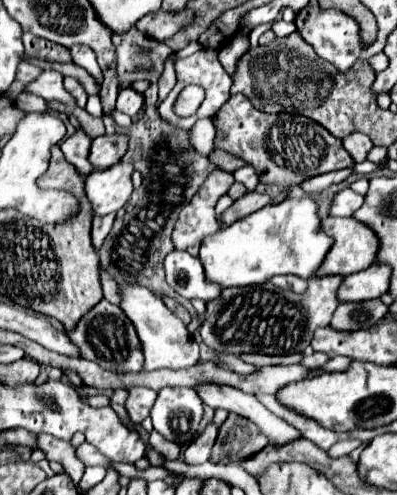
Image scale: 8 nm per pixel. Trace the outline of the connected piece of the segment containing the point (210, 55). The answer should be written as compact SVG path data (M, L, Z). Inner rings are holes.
M203 48L203 50L199 50L199 52L195 52L195 54L187 56L187 58L177 60L177 62L175 62L175 72L177 72L177 84L175 84L175 88L169 92L169 96L159 104L159 114L163 116L163 120L167 120L169 124L175 124L177 128L187 128L187 130L189 130L197 120L201 120L201 118L213 118L215 112L217 112L217 110L223 106L223 102L229 98L231 78L229 78L229 74L223 70L219 58L217 58L217 50L215 50L215 48ZM189 84L201 86L201 88L205 90L205 100L203 100L203 104L199 106L199 110L197 110L193 116L177 118L175 112L173 112L173 104L175 104L179 92L181 92L185 86L189 86Z

